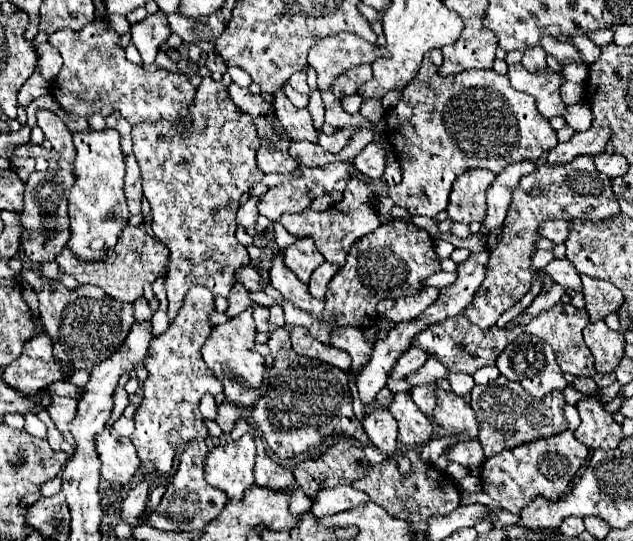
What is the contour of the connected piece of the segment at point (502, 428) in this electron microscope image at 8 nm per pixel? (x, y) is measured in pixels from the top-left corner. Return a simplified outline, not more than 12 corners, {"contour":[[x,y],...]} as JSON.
{"contour":[[504,375],[474,385],[486,457],[568,429],[562,391],[532,401]]}

